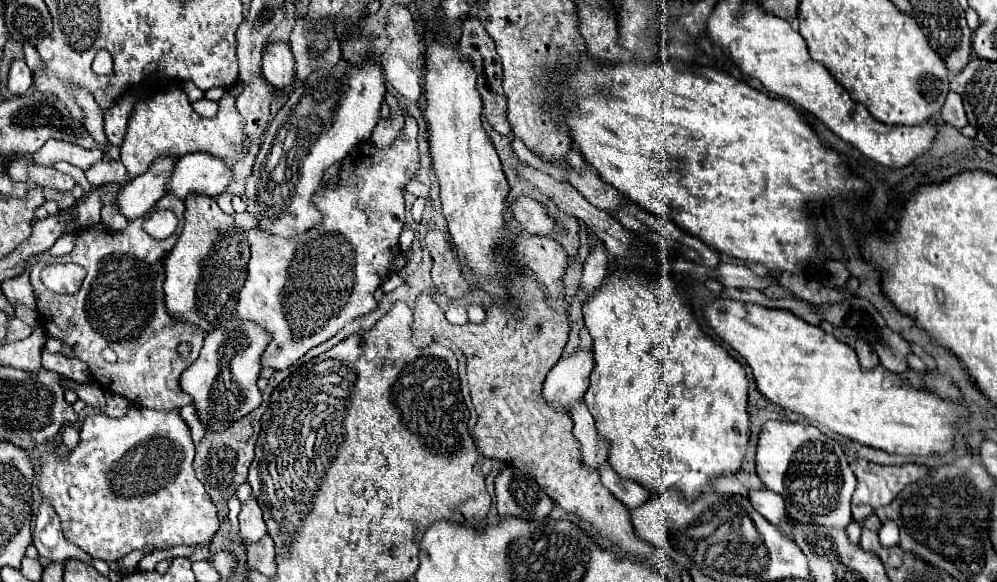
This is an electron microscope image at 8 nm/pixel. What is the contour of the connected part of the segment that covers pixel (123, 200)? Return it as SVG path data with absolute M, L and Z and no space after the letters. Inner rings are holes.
M161 158L161 162L155 162L151 170L147 170L147 174L135 178L133 182L127 182L121 194L115 198L117 210L127 220L135 220L151 212L155 202L165 194L165 184L173 166L175 160Z

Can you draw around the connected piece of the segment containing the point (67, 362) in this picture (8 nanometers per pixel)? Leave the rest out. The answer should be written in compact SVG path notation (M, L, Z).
M45 348L41 350L41 358L43 358L43 368L57 372L59 376L71 378L79 384L85 384L91 380L89 376L89 368L85 362L81 362L79 358L67 358L63 354L51 354Z

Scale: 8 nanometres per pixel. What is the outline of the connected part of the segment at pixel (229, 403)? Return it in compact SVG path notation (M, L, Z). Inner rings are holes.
M231 316L223 326L207 334L199 358L181 376L181 388L191 396L207 432L223 432L261 404L261 392L257 388L259 360L269 340L271 336L255 326L255 322L239 320L237 316Z

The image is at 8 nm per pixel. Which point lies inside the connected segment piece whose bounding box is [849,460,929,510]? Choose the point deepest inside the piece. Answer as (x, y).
(877, 485)

